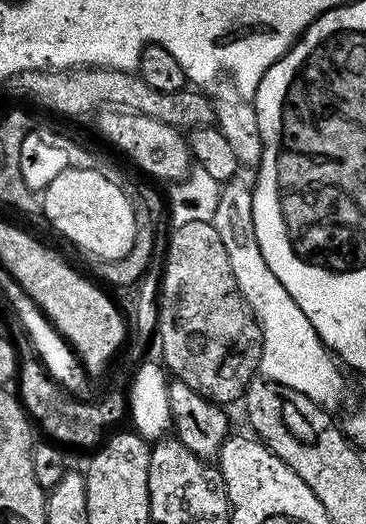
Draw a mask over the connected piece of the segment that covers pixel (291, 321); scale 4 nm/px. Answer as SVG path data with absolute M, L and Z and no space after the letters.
M239 174L225 181L221 185L219 206L212 223L216 234L220 234L220 242L224 242L224 250L228 250L228 262L232 262L232 274L238 289L262 326L262 357L258 363L261 375L273 384L300 390L300 394L312 398L312 402L334 410L346 392L346 384L342 381L343 369L316 334L312 322L308 322L304 310L300 310L292 294L284 290L280 278L268 270L268 262L264 262L264 254L260 254L260 246L256 242L252 222L253 197L254 180L251 177Z

